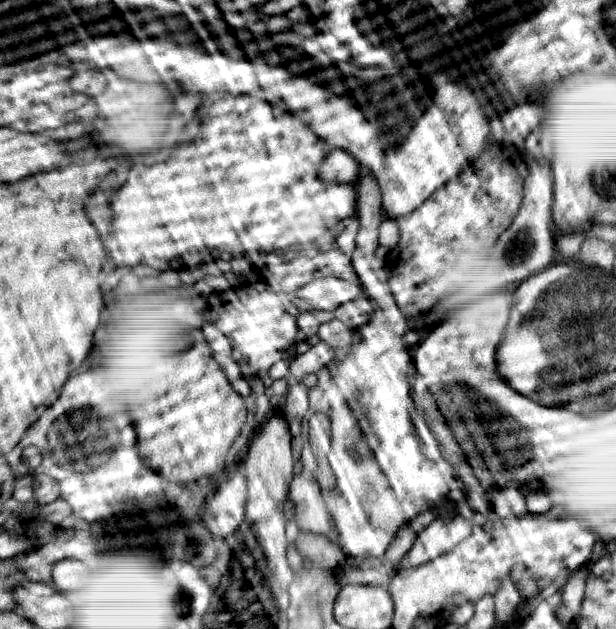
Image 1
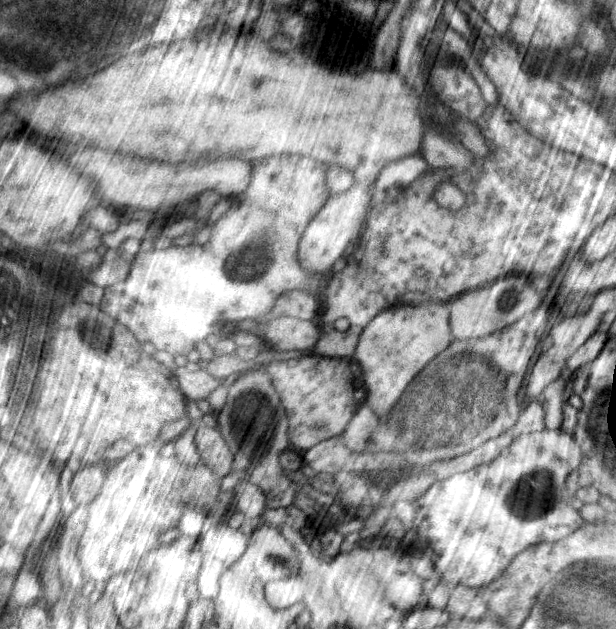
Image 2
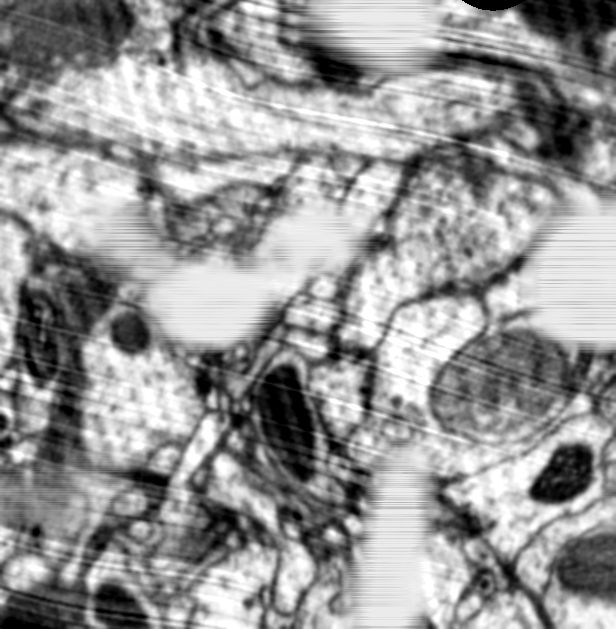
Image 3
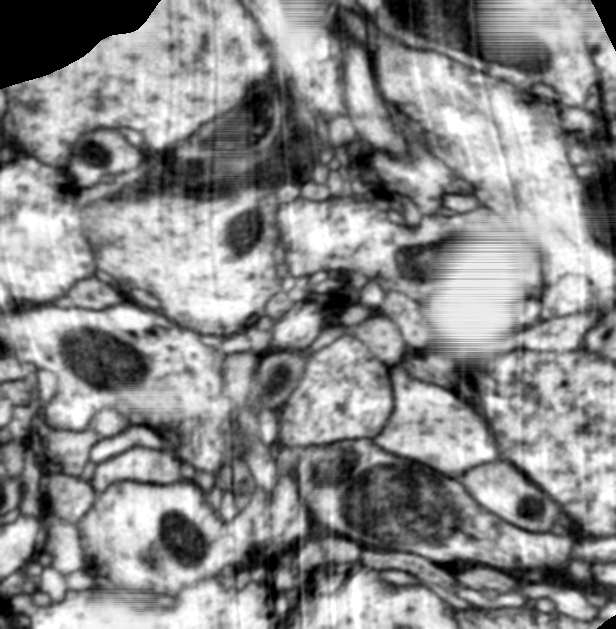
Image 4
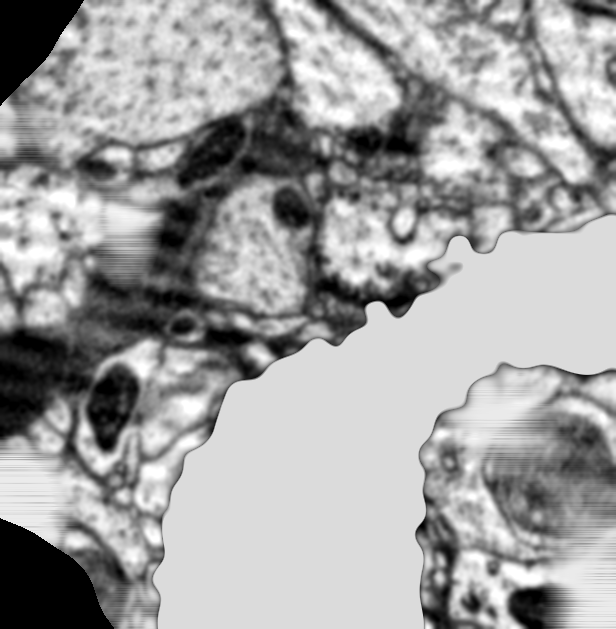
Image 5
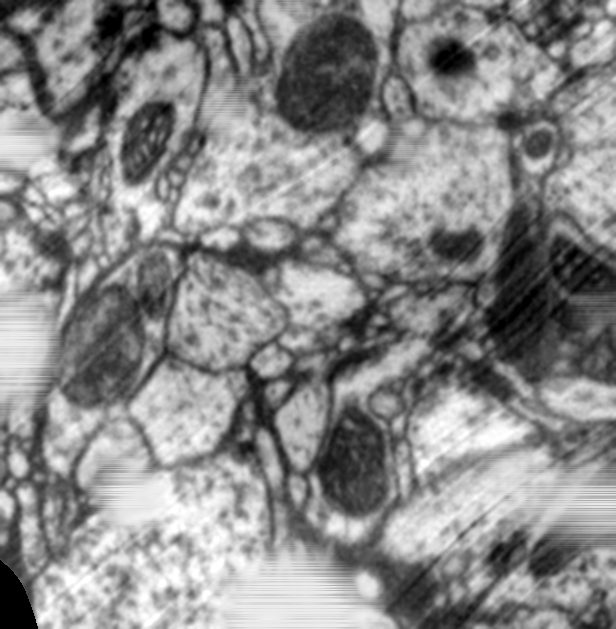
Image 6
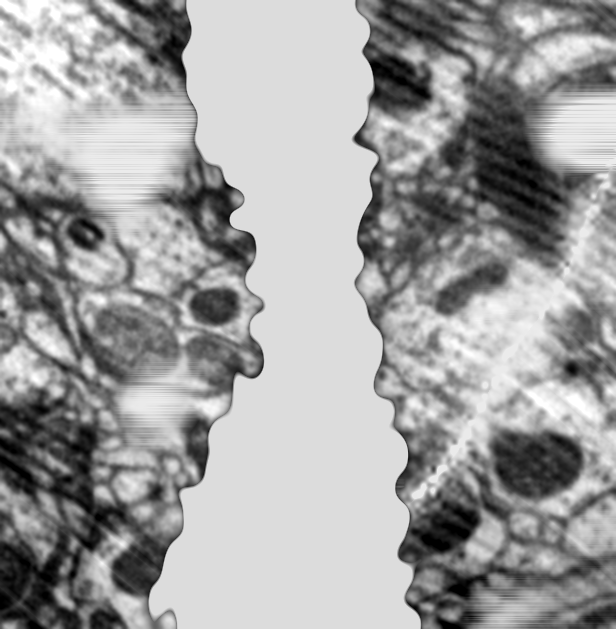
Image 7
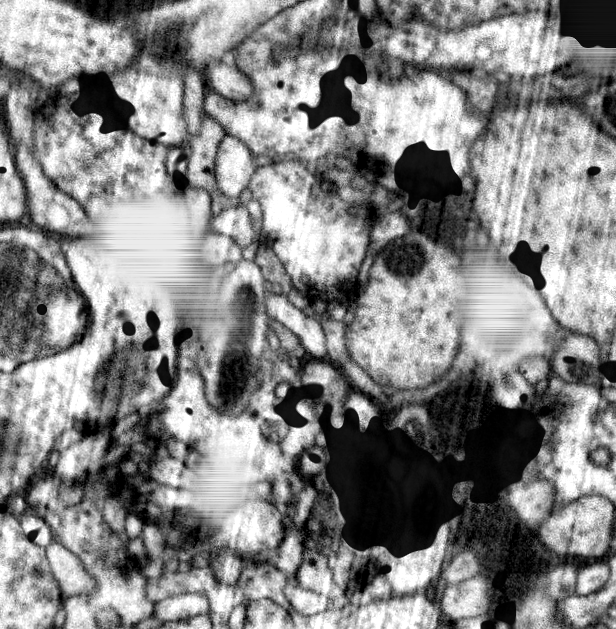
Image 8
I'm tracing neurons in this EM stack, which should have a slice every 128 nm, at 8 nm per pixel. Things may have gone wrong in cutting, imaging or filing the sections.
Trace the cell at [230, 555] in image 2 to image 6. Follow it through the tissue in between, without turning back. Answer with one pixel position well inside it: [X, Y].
[222, 80]

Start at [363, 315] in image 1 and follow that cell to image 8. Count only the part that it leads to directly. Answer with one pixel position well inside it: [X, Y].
[215, 249]

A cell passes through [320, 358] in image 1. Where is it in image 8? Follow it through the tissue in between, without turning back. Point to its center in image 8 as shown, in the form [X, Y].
[312, 335]

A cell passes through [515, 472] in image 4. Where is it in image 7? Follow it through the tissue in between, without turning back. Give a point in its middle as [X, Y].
[89, 250]

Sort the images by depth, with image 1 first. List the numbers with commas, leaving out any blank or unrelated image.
1, 8, 5, 3, 2, 4, 6, 7

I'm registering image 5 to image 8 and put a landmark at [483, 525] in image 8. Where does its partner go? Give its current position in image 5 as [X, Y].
[59, 354]

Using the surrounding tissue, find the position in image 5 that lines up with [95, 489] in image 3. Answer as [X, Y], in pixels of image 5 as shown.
[163, 298]

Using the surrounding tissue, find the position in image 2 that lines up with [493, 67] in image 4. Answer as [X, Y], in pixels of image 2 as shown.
[158, 34]

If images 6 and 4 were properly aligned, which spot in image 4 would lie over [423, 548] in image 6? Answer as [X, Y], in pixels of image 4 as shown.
[550, 183]

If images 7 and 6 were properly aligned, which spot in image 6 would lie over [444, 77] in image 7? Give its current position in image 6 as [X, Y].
[500, 431]

